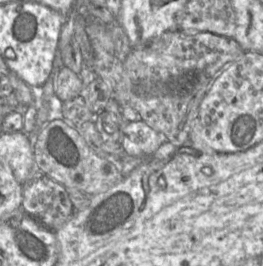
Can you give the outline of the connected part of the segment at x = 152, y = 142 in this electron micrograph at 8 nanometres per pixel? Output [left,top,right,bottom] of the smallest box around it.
[121,121,165,157]

